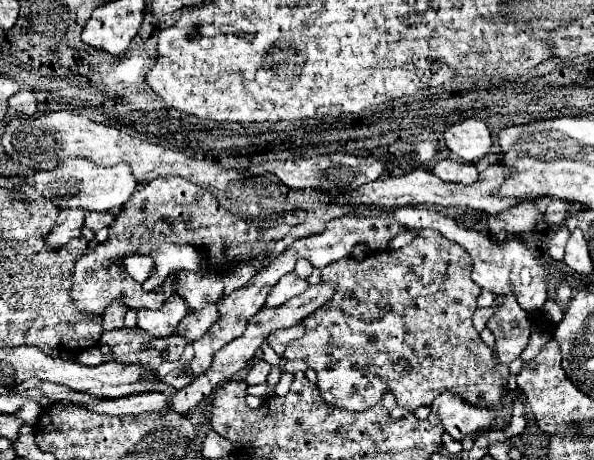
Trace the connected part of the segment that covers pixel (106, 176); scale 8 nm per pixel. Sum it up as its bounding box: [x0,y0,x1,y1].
[31,157,137,211]

